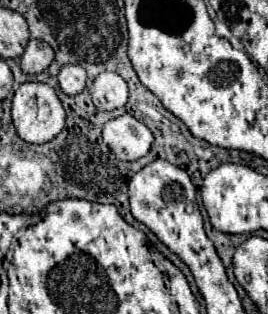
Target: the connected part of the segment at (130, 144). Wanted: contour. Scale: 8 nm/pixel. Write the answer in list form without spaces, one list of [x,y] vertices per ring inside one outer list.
[[[120,115],[104,123],[104,143],[120,161],[136,161],[150,151],[152,131],[132,115]]]

